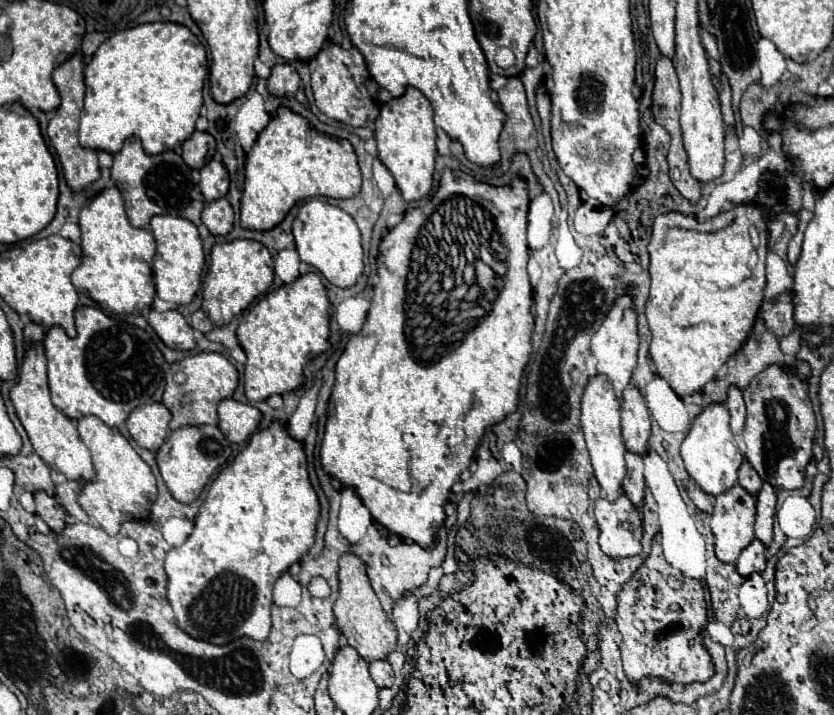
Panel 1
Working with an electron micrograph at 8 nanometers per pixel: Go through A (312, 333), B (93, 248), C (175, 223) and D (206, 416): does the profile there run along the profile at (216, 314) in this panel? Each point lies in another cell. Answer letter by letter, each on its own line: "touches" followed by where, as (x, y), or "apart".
A: touches (254, 302)
B: apart
C: touches (203, 274)
D: apart

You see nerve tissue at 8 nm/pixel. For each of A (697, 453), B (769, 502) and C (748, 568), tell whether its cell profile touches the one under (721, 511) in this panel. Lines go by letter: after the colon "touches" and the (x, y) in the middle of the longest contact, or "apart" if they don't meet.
A: touches (725, 490)
B: touches (754, 517)
C: touches (743, 548)

